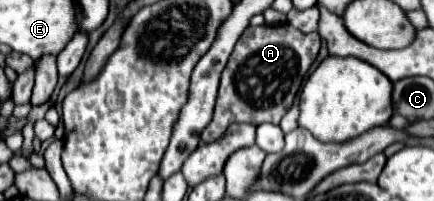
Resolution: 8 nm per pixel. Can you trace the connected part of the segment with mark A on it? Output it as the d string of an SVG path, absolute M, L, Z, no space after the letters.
M292 24L248 26L222 72L214 118L204 128L202 142L218 140L234 122L250 122L256 126L264 122L278 124L292 106L302 86L302 78L306 78L318 52L320 36L302 34Z

